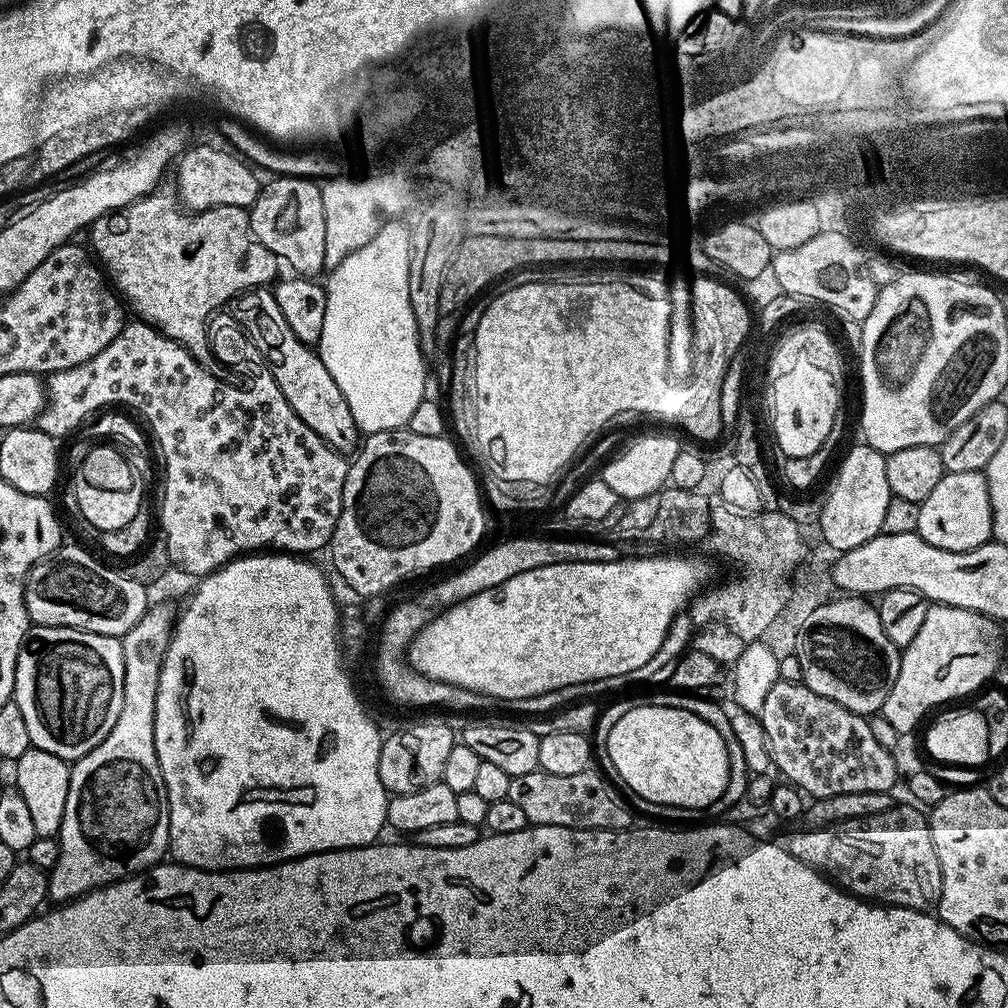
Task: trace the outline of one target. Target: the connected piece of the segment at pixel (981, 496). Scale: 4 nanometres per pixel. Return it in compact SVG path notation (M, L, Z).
M945 472L938 486L934 486L934 490L930 490L930 494L925 500L920 501L919 505L915 532L931 546L948 551L970 551L993 539L990 490L988 489L988 478L984 472Z

